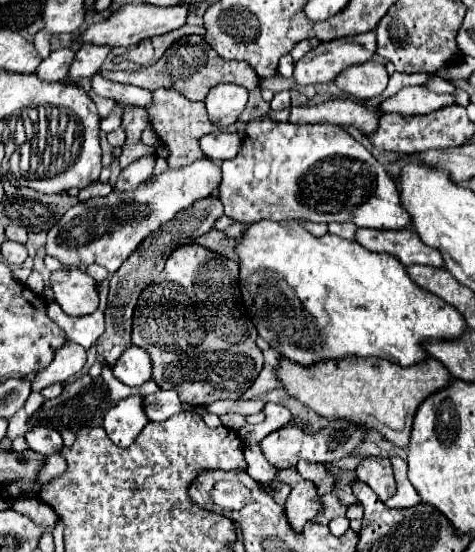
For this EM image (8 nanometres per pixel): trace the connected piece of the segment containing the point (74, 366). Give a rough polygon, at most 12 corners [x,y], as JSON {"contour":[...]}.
{"contour":[[72,341],[36,373],[32,391],[64,383],[86,363],[84,347]]}

